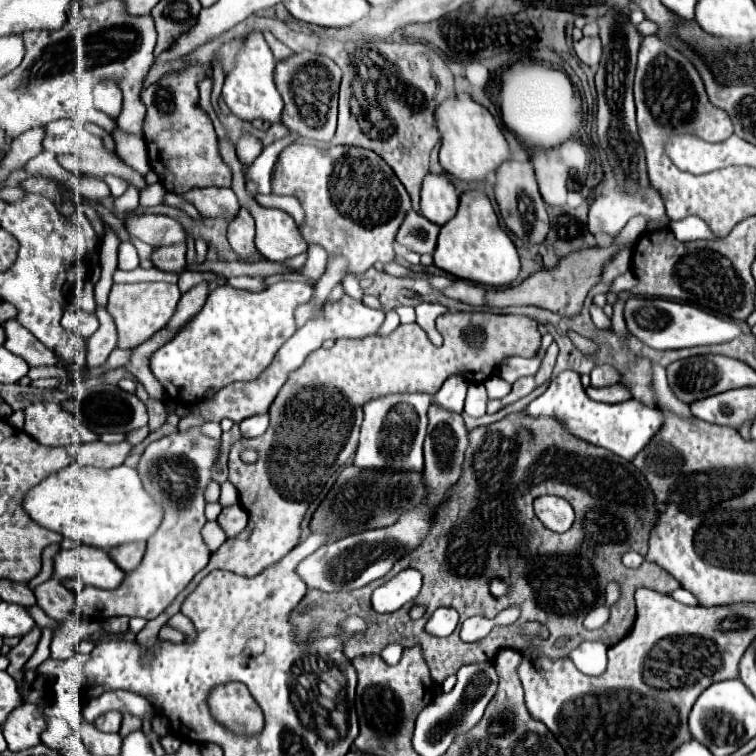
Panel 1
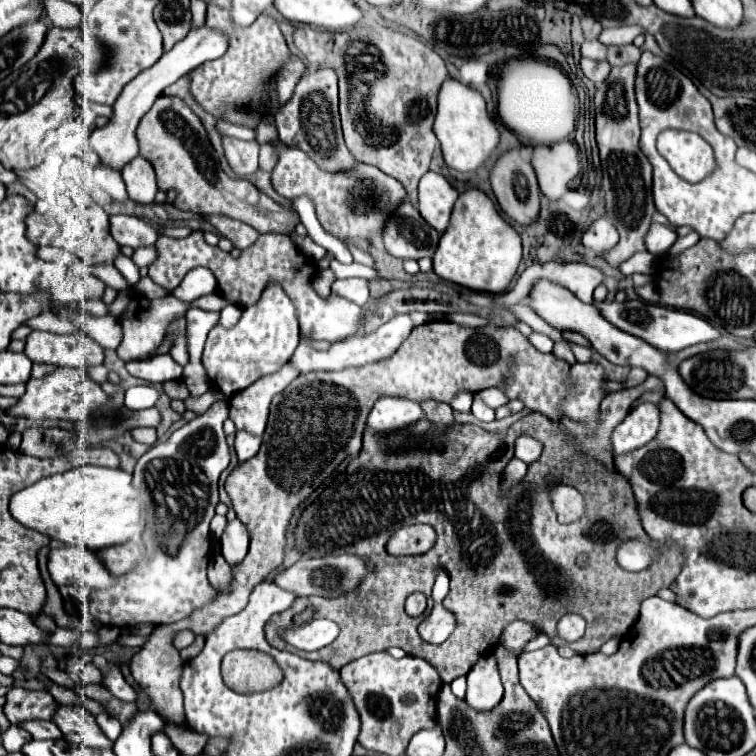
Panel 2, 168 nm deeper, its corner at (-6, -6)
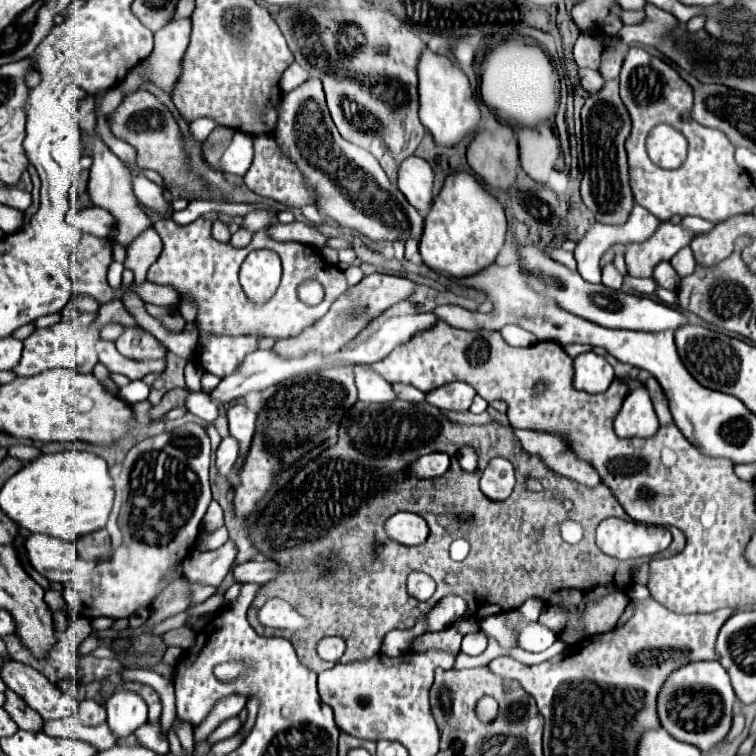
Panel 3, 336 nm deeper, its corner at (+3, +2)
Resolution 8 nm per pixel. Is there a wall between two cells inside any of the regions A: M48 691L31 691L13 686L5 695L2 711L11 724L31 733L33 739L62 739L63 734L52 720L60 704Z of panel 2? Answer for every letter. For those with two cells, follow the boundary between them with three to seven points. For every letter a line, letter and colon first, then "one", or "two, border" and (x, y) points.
A: two, border (51, 720), (28, 718), (16, 723)

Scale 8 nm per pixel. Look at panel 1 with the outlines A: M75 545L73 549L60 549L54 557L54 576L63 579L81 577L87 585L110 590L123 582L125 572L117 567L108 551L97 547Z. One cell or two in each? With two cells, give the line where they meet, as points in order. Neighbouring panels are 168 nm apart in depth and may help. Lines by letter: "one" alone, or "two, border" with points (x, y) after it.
A: one

